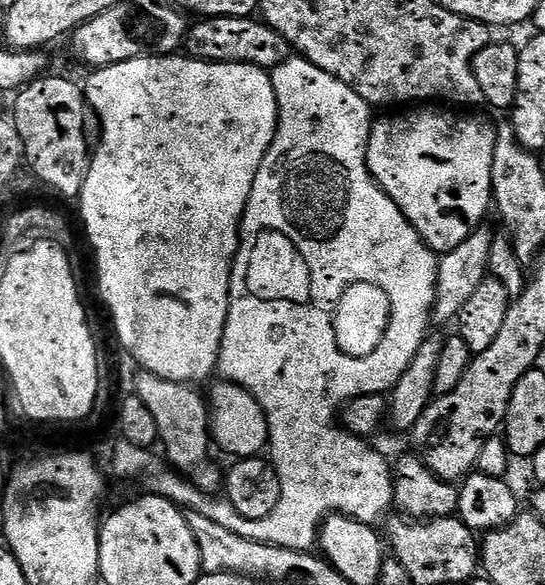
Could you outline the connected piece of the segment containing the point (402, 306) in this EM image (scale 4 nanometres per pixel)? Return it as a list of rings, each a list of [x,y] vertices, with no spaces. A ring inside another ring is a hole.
[[[287,57],[277,67],[273,68],[272,78],[274,92],[278,98],[278,128],[274,134],[272,145],[256,173],[256,181],[252,185],[252,193],[246,202],[246,211],[242,214],[242,229],[238,240],[238,252],[234,258],[234,268],[230,274],[230,304],[228,305],[228,321],[224,329],[224,337],[218,354],[218,371],[223,380],[243,387],[250,396],[260,405],[260,409],[266,414],[266,424],[270,426],[268,436],[268,458],[274,464],[276,473],[280,477],[280,502],[276,509],[268,513],[268,517],[260,517],[258,523],[250,523],[246,529],[247,538],[257,543],[276,545],[293,551],[313,552],[320,543],[320,532],[323,519],[330,515],[347,515],[361,523],[377,524],[377,519],[394,507],[394,472],[391,460],[386,460],[374,447],[369,447],[365,438],[350,434],[345,427],[339,425],[336,420],[340,412],[351,399],[361,395],[381,395],[394,390],[396,381],[404,377],[404,369],[416,357],[416,349],[426,339],[428,330],[432,325],[432,312],[434,298],[436,297],[436,277],[438,276],[439,256],[429,247],[416,233],[416,229],[400,213],[400,209],[384,193],[384,189],[370,172],[370,166],[366,164],[366,145],[370,142],[370,129],[372,126],[372,107],[365,103],[351,87],[344,81],[332,77],[324,69],[312,65],[307,59],[301,57]],[[353,283],[374,283],[384,293],[388,293],[390,302],[390,324],[376,349],[368,353],[368,357],[352,357],[345,355],[338,348],[336,341],[336,329],[334,328],[333,308],[338,306],[340,297],[346,288]]]

